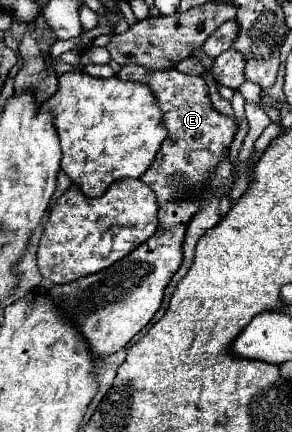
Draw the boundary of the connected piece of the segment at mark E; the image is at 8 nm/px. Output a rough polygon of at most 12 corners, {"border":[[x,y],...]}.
{"border":[[127,64],[169,134],[139,180],[167,202],[201,198],[237,122],[201,76]]}

